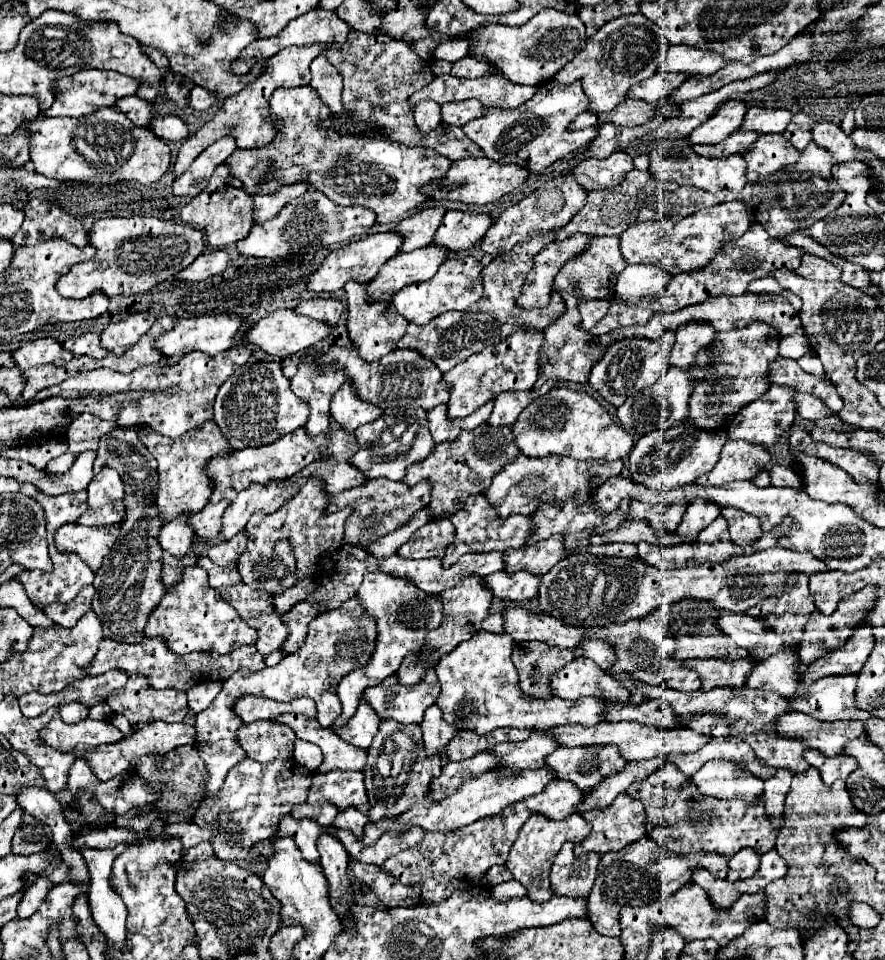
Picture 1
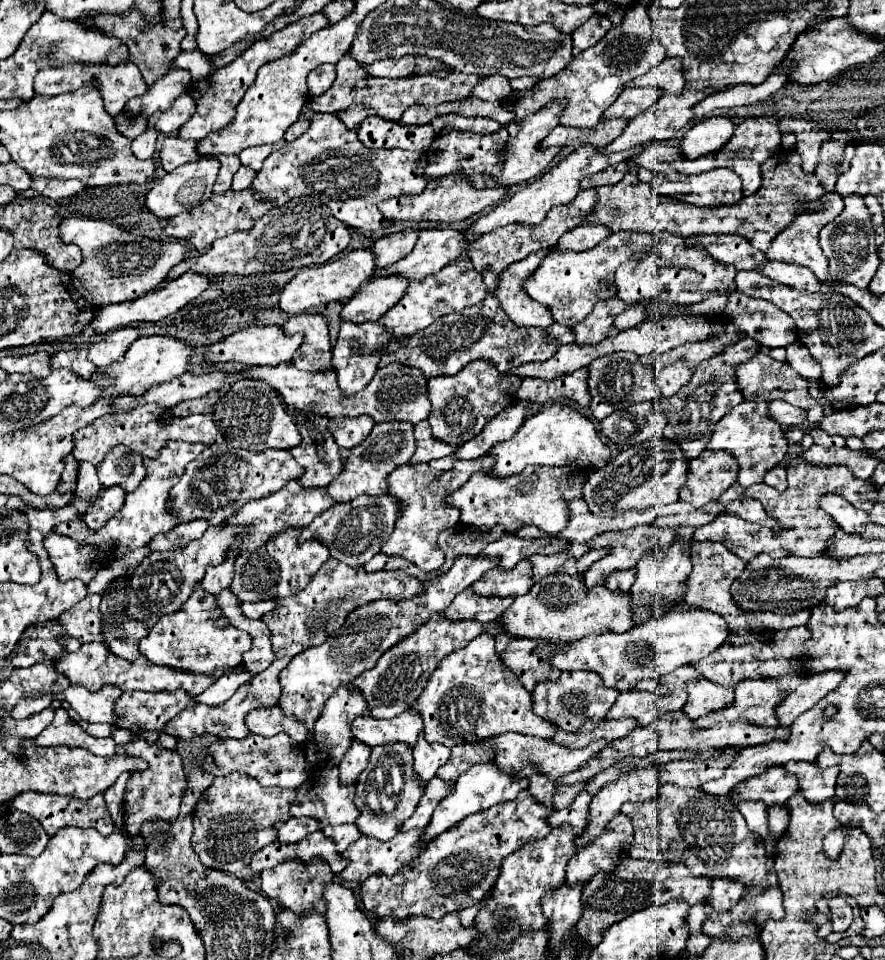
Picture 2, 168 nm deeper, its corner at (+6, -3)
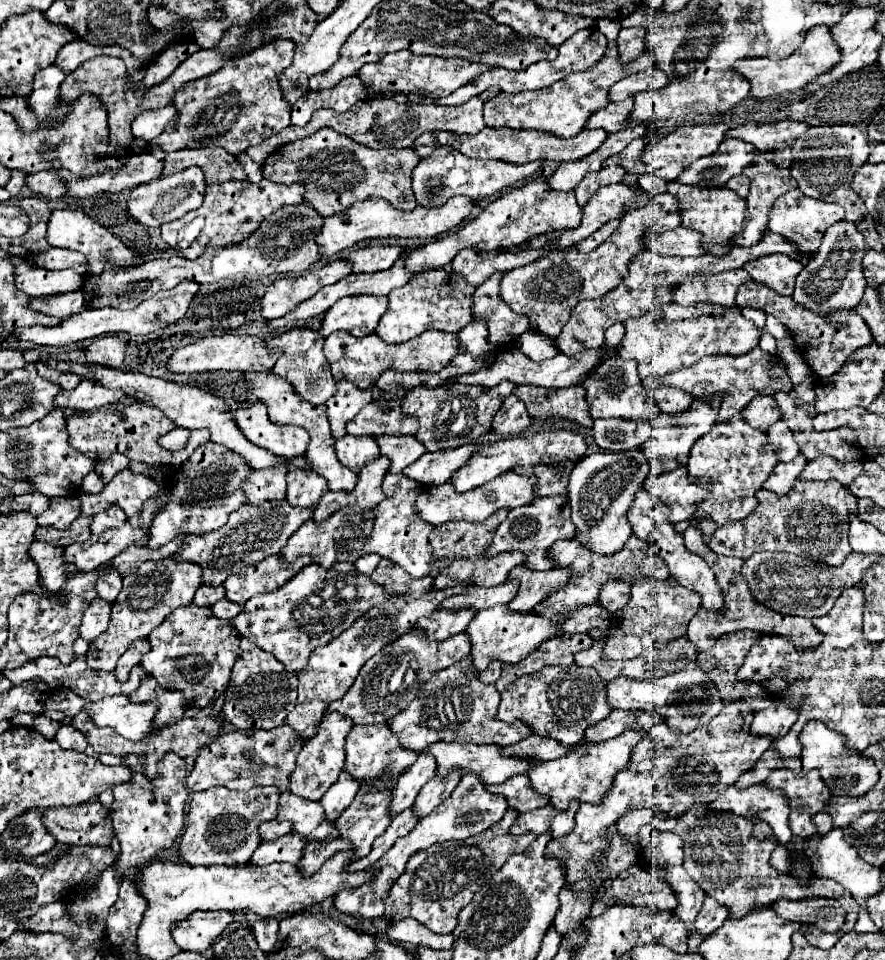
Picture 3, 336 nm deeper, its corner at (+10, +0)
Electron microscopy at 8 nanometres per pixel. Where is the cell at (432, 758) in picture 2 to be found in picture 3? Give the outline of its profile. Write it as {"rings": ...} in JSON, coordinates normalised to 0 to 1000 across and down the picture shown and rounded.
{"rings":[[[473,785],[471,794],[451,810],[451,817],[444,825],[440,846],[444,846],[444,850],[449,850],[458,842],[464,842],[473,823],[492,808],[492,802],[494,802],[494,796],[489,794],[489,788],[487,785],[482,785],[482,788]]]}

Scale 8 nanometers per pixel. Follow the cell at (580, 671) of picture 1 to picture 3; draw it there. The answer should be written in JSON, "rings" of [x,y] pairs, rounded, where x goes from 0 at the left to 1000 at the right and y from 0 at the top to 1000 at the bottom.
{"rings":[[[618,694],[602,704],[589,704],[566,721],[562,750],[580,754],[589,750],[611,769],[625,769],[634,775],[654,775],[661,758],[684,750],[690,738],[684,727],[684,710],[670,696],[661,694]]]}

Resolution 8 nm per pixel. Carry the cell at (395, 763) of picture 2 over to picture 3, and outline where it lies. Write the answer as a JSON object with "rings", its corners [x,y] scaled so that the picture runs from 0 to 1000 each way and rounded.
{"rings":[[[426,813],[426,819],[412,817],[412,821],[408,821],[401,829],[399,838],[381,854],[383,873],[392,873],[397,877],[399,898],[412,894],[419,888],[421,875],[442,858],[442,823],[431,817],[433,813]]]}

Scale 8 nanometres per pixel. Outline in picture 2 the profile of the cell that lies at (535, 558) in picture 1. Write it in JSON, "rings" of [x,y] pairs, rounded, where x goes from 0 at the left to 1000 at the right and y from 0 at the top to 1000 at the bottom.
{"rings":[[[591,582],[589,586],[584,586],[580,595],[566,595],[566,591],[557,591],[548,595],[544,603],[534,607],[534,614],[541,620],[564,620],[564,622],[582,620],[584,622],[584,620],[593,620],[602,609],[600,599],[602,599],[602,591],[598,582]]]}

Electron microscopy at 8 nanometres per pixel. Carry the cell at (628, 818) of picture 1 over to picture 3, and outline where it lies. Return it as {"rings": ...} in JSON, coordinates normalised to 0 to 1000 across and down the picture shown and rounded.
{"rings":[[[636,925],[632,931],[632,940],[634,940],[634,946],[625,958],[625,967],[638,977],[647,967],[652,967],[656,958],[666,954],[670,938],[666,929],[659,929],[656,933],[652,929],[645,929],[643,925]]]}

